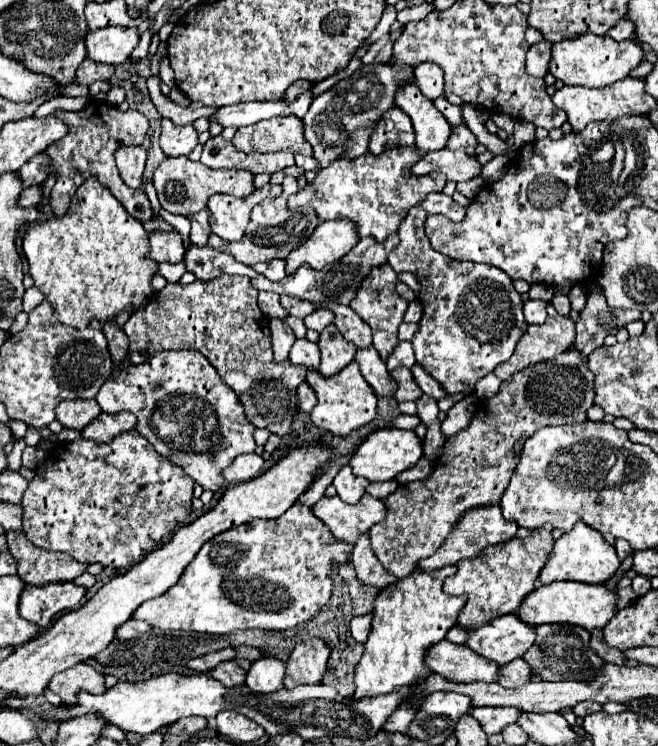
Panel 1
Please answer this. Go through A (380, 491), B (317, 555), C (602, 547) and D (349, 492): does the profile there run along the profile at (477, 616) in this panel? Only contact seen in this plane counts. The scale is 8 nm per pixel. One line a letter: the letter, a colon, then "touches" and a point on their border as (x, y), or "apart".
A: apart
B: apart
C: touches (546, 562)
D: apart

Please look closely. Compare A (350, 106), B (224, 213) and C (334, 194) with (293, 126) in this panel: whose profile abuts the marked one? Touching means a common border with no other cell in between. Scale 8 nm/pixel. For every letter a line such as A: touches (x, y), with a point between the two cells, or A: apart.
A: touches (305, 138)
B: apart
C: apart

